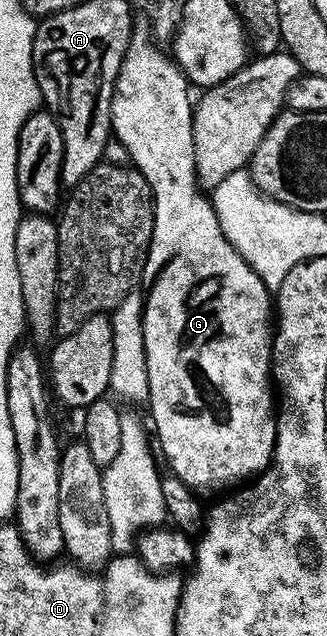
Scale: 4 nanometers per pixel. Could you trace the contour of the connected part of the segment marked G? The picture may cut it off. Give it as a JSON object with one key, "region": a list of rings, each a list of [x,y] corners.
{"region":[[[138,20],[133,27],[133,34],[129,39],[129,46],[125,52],[123,63],[119,67],[117,82],[113,88],[113,116],[112,136],[127,151],[132,168],[138,169],[151,187],[153,196],[153,234],[149,244],[149,254],[145,264],[144,280],[153,281],[149,285],[149,294],[143,297],[143,347],[147,351],[147,379],[149,380],[149,400],[147,410],[153,416],[153,425],[157,428],[155,441],[161,444],[165,452],[165,461],[168,472],[174,473],[184,485],[194,491],[201,489],[221,489],[224,485],[236,486],[245,483],[254,475],[260,475],[269,467],[273,459],[273,448],[277,442],[277,418],[275,416],[275,393],[271,388],[271,366],[273,364],[273,335],[275,332],[274,322],[271,320],[271,290],[259,279],[259,275],[231,247],[227,235],[219,227],[217,213],[213,210],[212,200],[203,192],[202,186],[197,179],[195,167],[195,143],[193,142],[193,111],[195,108],[194,98],[189,98],[191,86],[185,80],[179,66],[168,56],[165,57],[156,49],[154,38],[151,36],[151,25],[148,20]]]}

